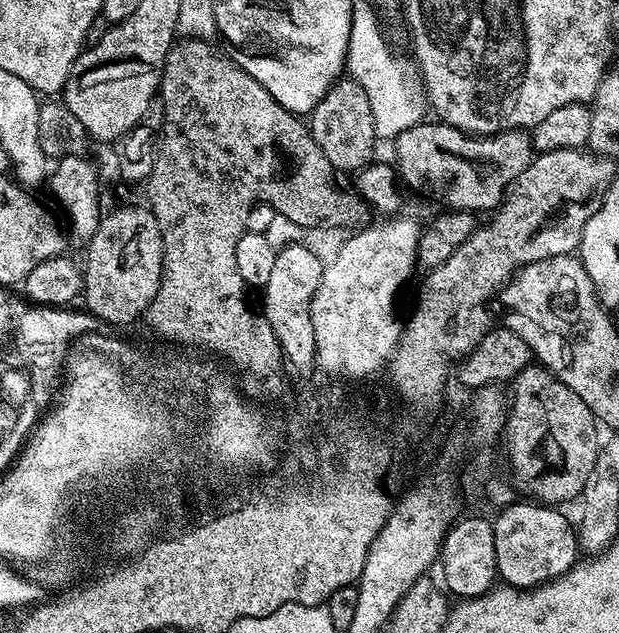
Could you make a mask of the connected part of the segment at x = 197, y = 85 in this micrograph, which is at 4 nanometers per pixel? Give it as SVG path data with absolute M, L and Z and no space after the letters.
M185 37L182 38L180 41L174 42L172 49L169 51L168 57L165 58L165 68L163 69L163 73L161 74L161 85L159 88L159 107L161 103L161 115L165 118L165 124L161 127L161 144L158 147L155 147L155 158L153 161L153 169L151 172L151 180L153 179L153 203L151 202L151 210L153 212L153 216L157 218L159 221L159 227L161 229L161 236L163 237L163 243L165 245L165 264L163 265L163 273L161 274L161 288L159 289L159 293L154 297L151 305L149 306L147 312L147 320L149 319L149 323L151 326L154 327L155 330L158 331L159 334L162 335L165 339L170 339L173 345L180 345L183 347L202 347L203 349L216 349L217 351L221 351L224 355L229 355L230 359L235 359L240 361L241 365L244 367L249 367L250 370L258 371L258 374L272 374L273 370L282 369L283 367L283 350L281 347L280 340L277 339L275 335L275 329L271 327L268 320L265 319L264 314L260 310L253 311L253 307L249 304L249 299L245 294L247 294L247 288L243 280L237 278L237 265L235 263L235 245L237 243L238 235L242 234L243 228L246 226L244 225L245 222L249 219L249 214L253 211L253 206L256 203L270 203L271 206L274 207L277 211L282 211L283 214L286 215L287 218L290 219L293 223L298 223L299 226L305 227L349 227L352 228L354 225L361 225L366 222L365 219L365 210L367 210L367 204L364 199L358 194L356 190L350 189L348 191L345 187L336 187L333 184L333 178L335 178L335 172L333 166L331 165L331 161L327 161L327 157L323 157L323 149L319 149L319 145L315 140L313 140L312 135L309 133L309 128L306 126L304 122L298 116L292 115L287 109L283 109L283 105L279 105L279 101L275 101L271 97L271 93L267 93L267 89L263 89L263 85L259 85L259 81L255 81L255 77L251 77L250 75L242 69L242 67L237 64L237 62L230 57L228 54L224 55L221 51L216 51L213 48L214 44L212 42L199 39L196 37Z

